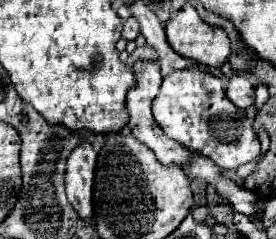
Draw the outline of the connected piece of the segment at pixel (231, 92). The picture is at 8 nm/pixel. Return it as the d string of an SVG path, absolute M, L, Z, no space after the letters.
M233 76L227 82L225 92L227 92L229 100L241 110L251 106L253 100L255 100L255 84L249 78L245 78L245 76Z

